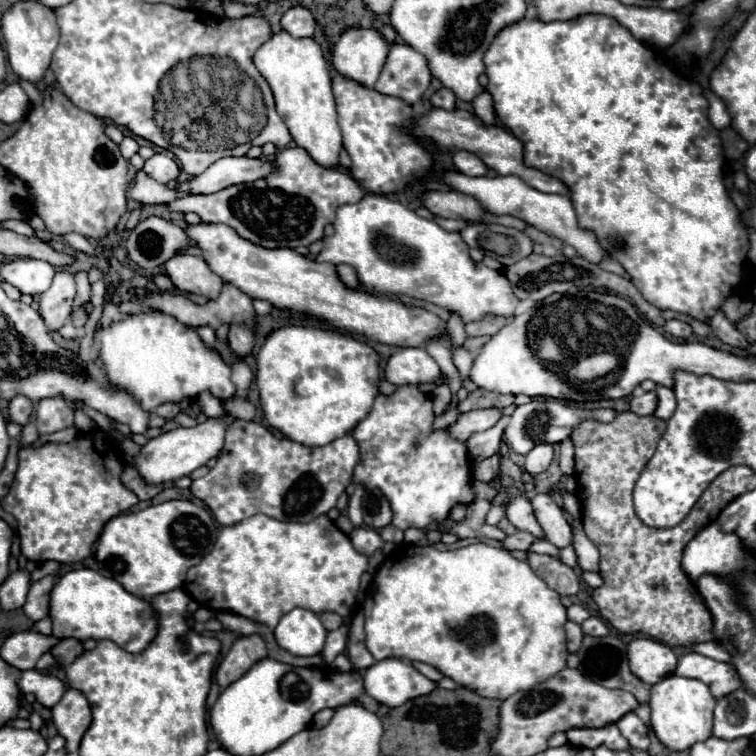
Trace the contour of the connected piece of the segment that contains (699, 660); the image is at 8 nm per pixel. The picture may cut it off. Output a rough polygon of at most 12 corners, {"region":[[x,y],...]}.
{"region":[[695,651],[679,659],[675,675],[703,681],[715,699],[741,687],[729,663]]}

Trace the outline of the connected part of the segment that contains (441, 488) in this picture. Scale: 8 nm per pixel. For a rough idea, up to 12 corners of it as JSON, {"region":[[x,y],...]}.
{"region":[[415,385],[355,427],[353,483],[427,529],[471,503],[467,443]]}

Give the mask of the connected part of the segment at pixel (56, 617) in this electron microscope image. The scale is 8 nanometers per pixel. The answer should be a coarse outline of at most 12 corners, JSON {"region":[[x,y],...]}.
{"region":[[93,569],[51,589],[57,639],[151,643],[147,601]]}

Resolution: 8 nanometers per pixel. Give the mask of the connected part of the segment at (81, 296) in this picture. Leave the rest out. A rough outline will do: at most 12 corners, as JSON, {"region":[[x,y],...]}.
{"region":[[77,273],[75,307],[89,301],[91,285],[87,273]]}

